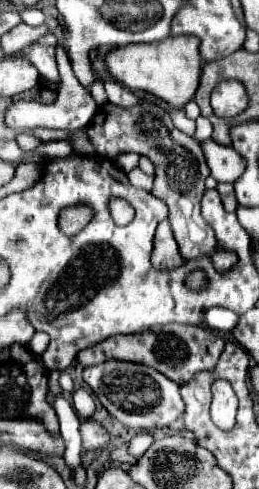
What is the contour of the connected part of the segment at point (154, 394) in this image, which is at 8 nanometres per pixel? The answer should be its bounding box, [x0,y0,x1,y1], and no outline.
[83,360,183,430]

